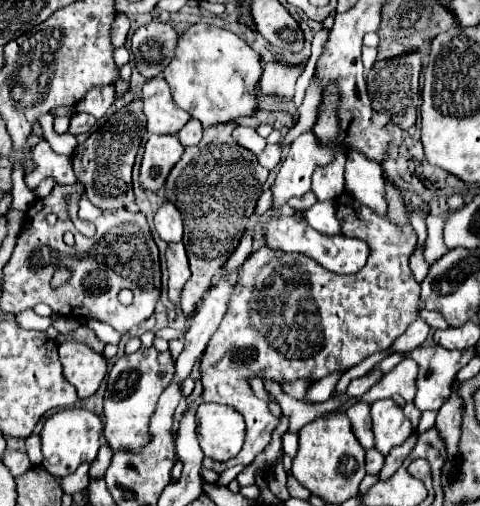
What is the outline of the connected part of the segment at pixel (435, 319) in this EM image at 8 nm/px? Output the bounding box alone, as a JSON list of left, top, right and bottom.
[421,309,447,329]

